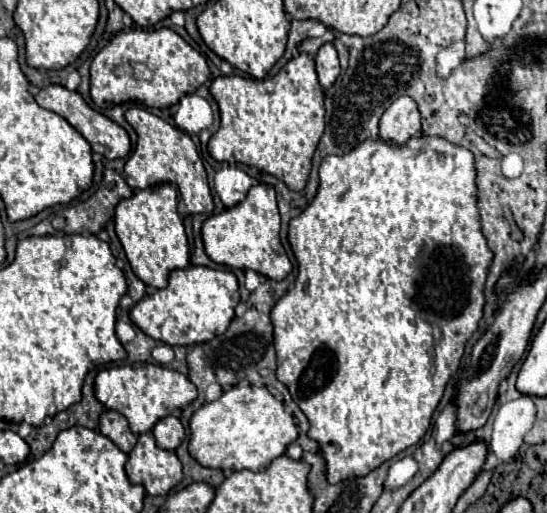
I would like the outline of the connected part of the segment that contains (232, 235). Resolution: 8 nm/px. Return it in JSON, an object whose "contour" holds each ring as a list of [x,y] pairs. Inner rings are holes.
{"contour":[[[259,183],[251,187],[245,201],[205,219],[201,235],[205,253],[219,265],[243,271],[251,269],[273,281],[283,281],[291,273],[291,261],[287,259],[287,253],[279,241],[279,211],[275,189],[271,185]]]}

